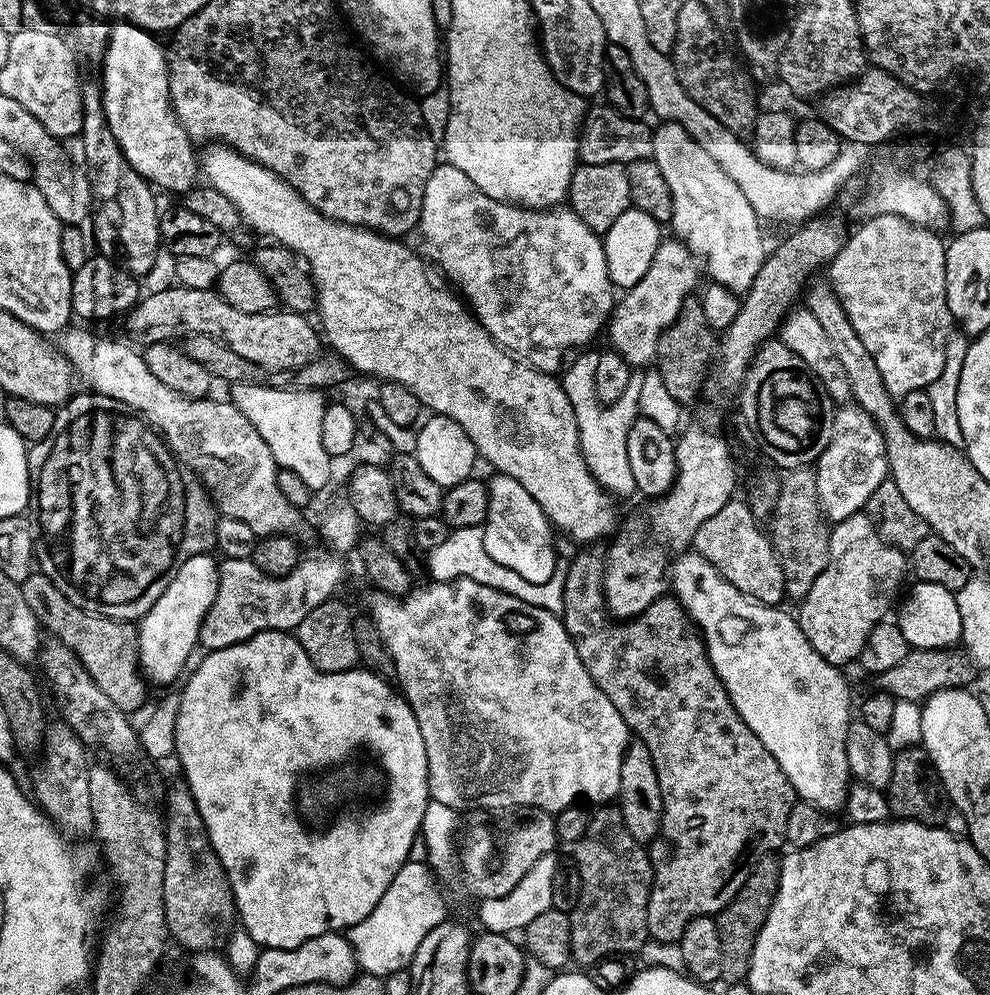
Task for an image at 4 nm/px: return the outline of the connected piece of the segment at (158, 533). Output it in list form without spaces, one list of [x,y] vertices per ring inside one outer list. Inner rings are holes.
[[[73,395],[72,399],[56,412],[54,430],[50,430],[46,438],[35,441],[28,449],[30,494],[27,511],[30,513],[32,537],[36,547],[35,563],[39,571],[44,572],[46,578],[50,578],[50,582],[54,582],[54,586],[58,586],[58,590],[62,590],[62,594],[70,598],[70,602],[74,602],[74,606],[111,620],[138,622],[148,613],[150,606],[154,606],[154,602],[162,598],[162,590],[170,586],[176,569],[182,566],[182,562],[186,562],[186,558],[203,556],[215,549],[218,513],[212,497],[208,494],[208,489],[204,487],[199,476],[189,475],[189,480],[184,477],[185,469],[173,456],[172,449],[168,447],[164,437],[139,412],[126,406],[126,402],[118,402],[109,396],[87,395]]]

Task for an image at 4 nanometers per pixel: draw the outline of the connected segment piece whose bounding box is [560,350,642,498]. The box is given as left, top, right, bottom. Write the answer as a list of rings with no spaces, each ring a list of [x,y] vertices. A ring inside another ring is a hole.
[[[584,350],[577,353],[572,364],[565,367],[560,381],[564,393],[574,407],[578,422],[579,444],[584,464],[605,491],[614,495],[628,496],[636,492],[630,462],[627,461],[626,436],[633,421],[639,415],[642,390],[642,374],[634,372],[627,388],[612,405],[602,405],[594,390],[594,373],[597,366],[597,351]]]

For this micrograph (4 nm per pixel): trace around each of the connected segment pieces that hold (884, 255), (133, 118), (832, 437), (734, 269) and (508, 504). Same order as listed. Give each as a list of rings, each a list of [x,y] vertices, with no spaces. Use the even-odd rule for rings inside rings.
[[[894,214],[873,216],[865,219],[863,222],[865,224],[853,236],[851,233],[845,239],[840,253],[833,258],[831,264],[827,265],[826,272],[828,272],[828,276],[826,276],[826,280],[827,283],[831,284],[838,302],[842,304],[842,310],[846,312],[846,318],[850,318],[850,326],[854,326],[854,330],[858,330],[858,338],[862,338],[862,343],[866,345],[866,350],[870,350],[870,358],[874,358],[874,366],[878,366],[878,374],[882,378],[886,390],[893,398],[899,398],[910,394],[912,388],[927,389],[928,385],[934,382],[934,378],[938,378],[938,374],[942,374],[946,338],[948,337],[948,333],[953,331],[954,328],[954,318],[950,314],[948,303],[943,299],[946,284],[948,283],[948,259],[944,253],[946,244],[943,239],[940,241],[932,233],[935,231],[931,227],[915,224],[906,218],[895,216]]]
[[[116,22],[110,27],[110,36],[104,55],[102,71],[98,77],[102,106],[106,114],[106,122],[114,138],[118,138],[118,146],[134,166],[134,170],[143,180],[157,189],[165,188],[168,192],[183,194],[198,184],[198,152],[195,152],[194,142],[186,134],[186,130],[178,122],[172,109],[170,98],[170,78],[168,77],[168,53],[165,45],[160,45],[153,33],[139,28],[137,24]]]
[[[844,404],[837,413],[831,415],[829,423],[828,444],[815,461],[815,486],[820,512],[829,523],[844,521],[850,515],[861,511],[879,484],[889,475],[888,459],[885,456],[885,440],[881,430],[860,405]]]
[[[664,122],[652,133],[652,154],[650,159],[658,162],[658,170],[662,170],[662,178],[666,178],[666,186],[670,190],[672,199],[672,218],[670,227],[673,228],[675,239],[683,240],[684,245],[691,250],[692,255],[699,258],[708,267],[708,272],[715,283],[726,286],[732,292],[743,294],[754,282],[758,270],[764,264],[766,247],[764,248],[764,236],[760,233],[762,221],[756,215],[754,206],[746,202],[746,197],[738,186],[734,186],[734,181],[727,176],[722,166],[690,138],[690,134],[680,124]]]
[[[499,474],[493,477],[487,481],[488,513],[482,525],[486,554],[490,554],[494,562],[522,574],[526,582],[546,582],[558,571],[556,548],[552,545],[552,523],[546,518],[542,506],[530,498],[522,482],[514,482],[514,478]]]

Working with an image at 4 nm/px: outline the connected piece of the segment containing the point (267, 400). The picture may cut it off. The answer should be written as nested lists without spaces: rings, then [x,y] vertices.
[[[263,382],[231,385],[231,403],[235,404],[249,422],[262,434],[270,454],[274,454],[277,465],[286,470],[294,470],[306,486],[320,490],[328,484],[332,476],[333,457],[326,454],[322,446],[322,414],[326,407],[319,391],[310,388],[267,388]]]

